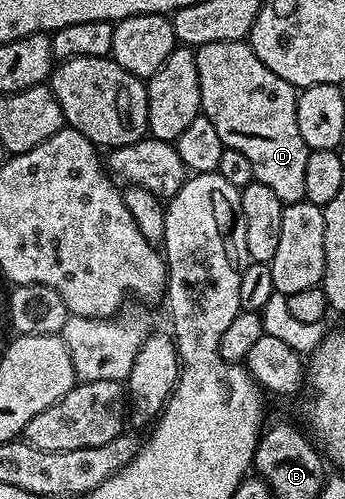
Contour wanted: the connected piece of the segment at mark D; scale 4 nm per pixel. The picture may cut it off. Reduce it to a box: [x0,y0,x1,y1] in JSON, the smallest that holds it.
[195,40,309,205]

